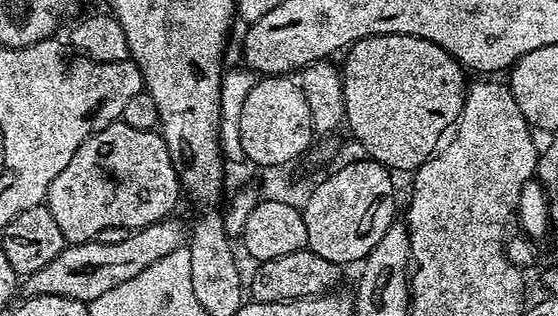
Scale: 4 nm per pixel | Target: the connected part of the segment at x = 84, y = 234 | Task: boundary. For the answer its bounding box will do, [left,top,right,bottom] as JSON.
[44,122,178,245]

